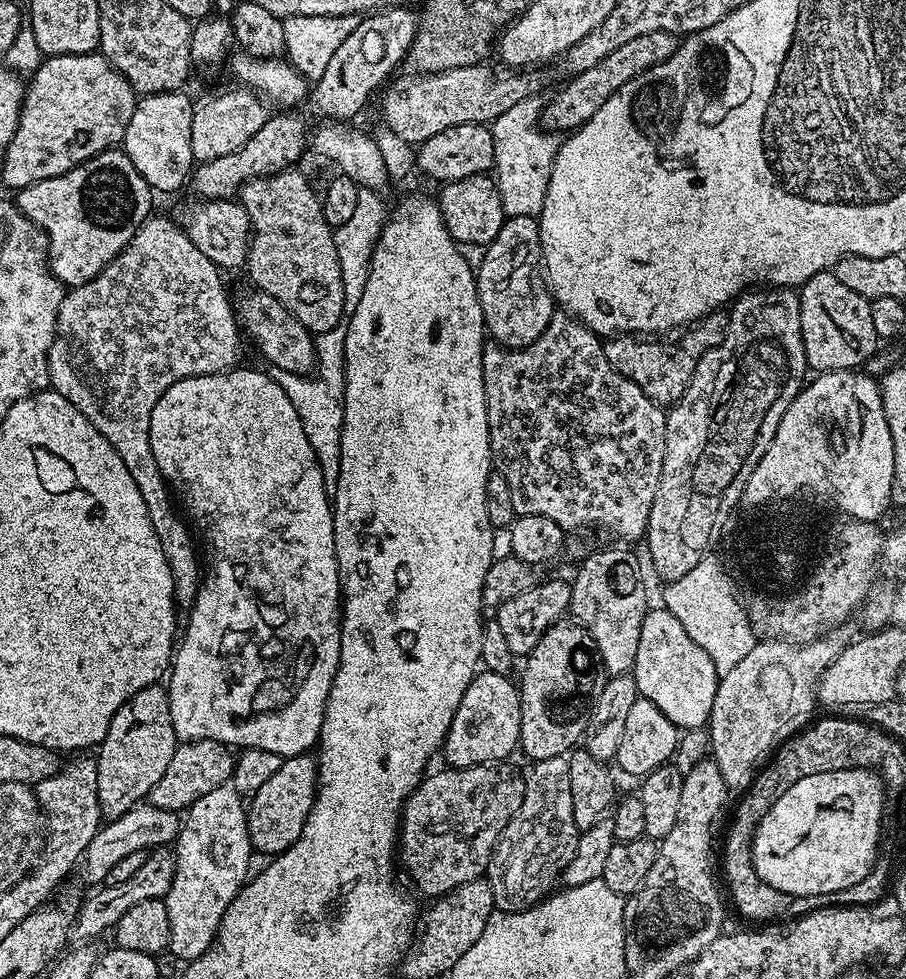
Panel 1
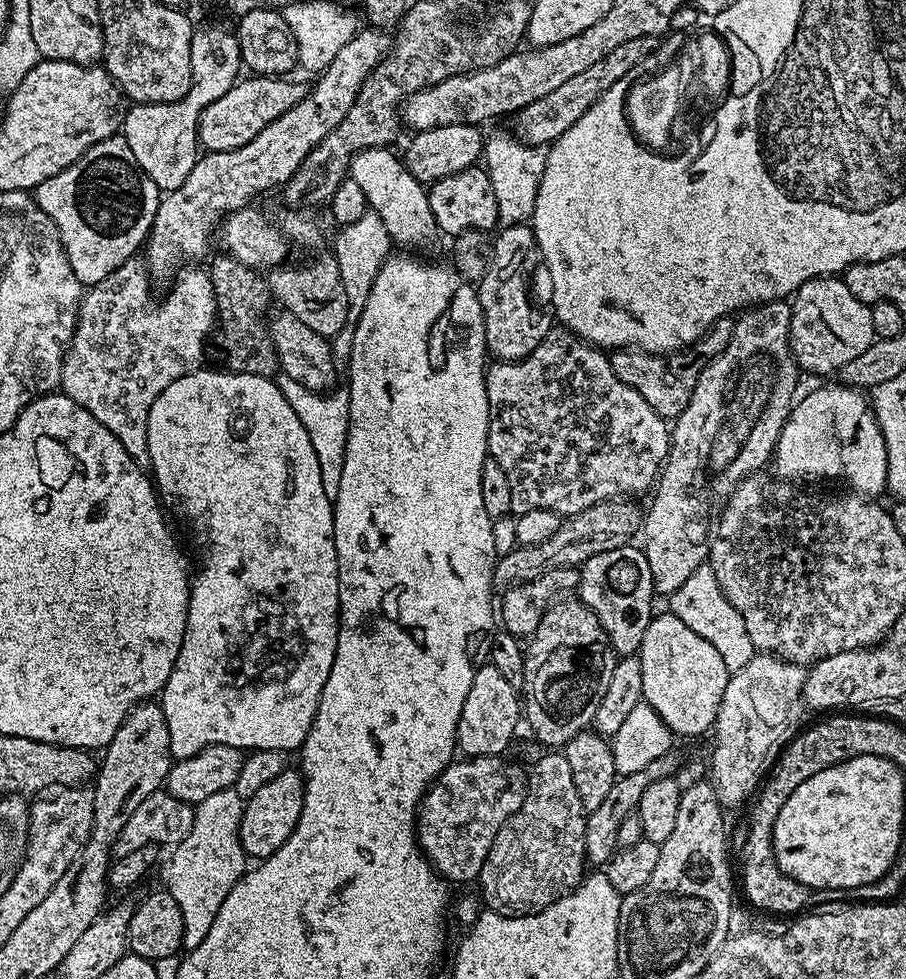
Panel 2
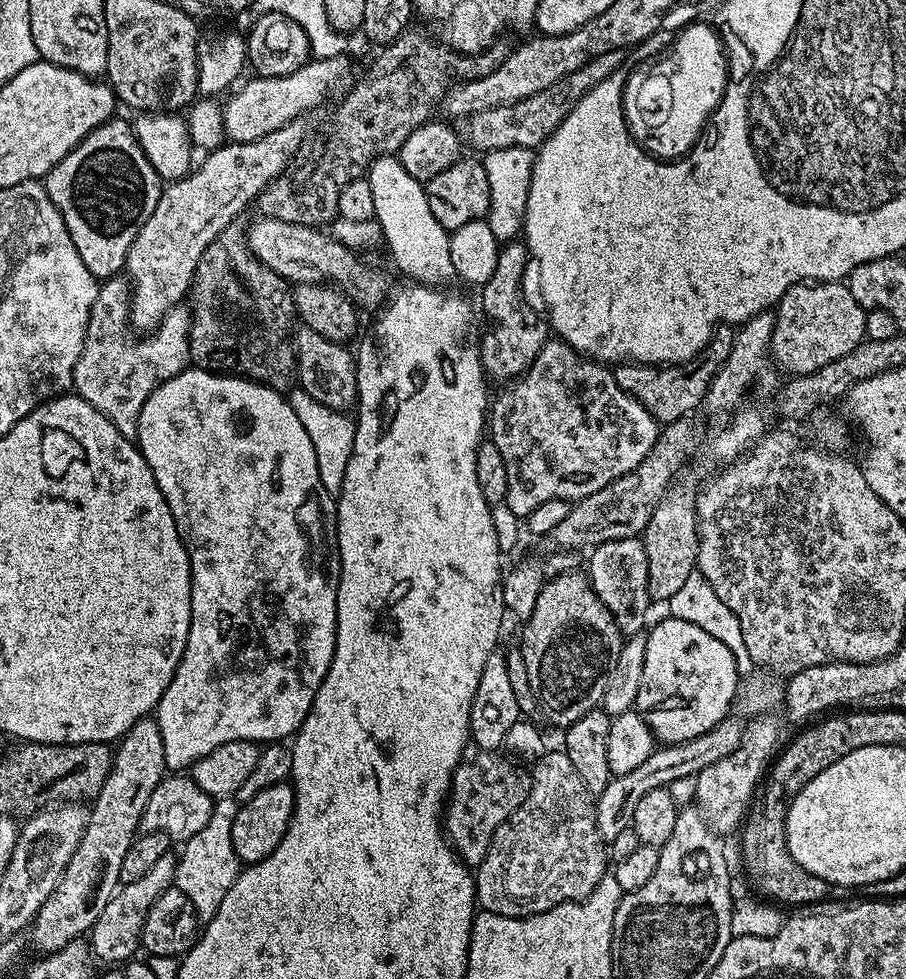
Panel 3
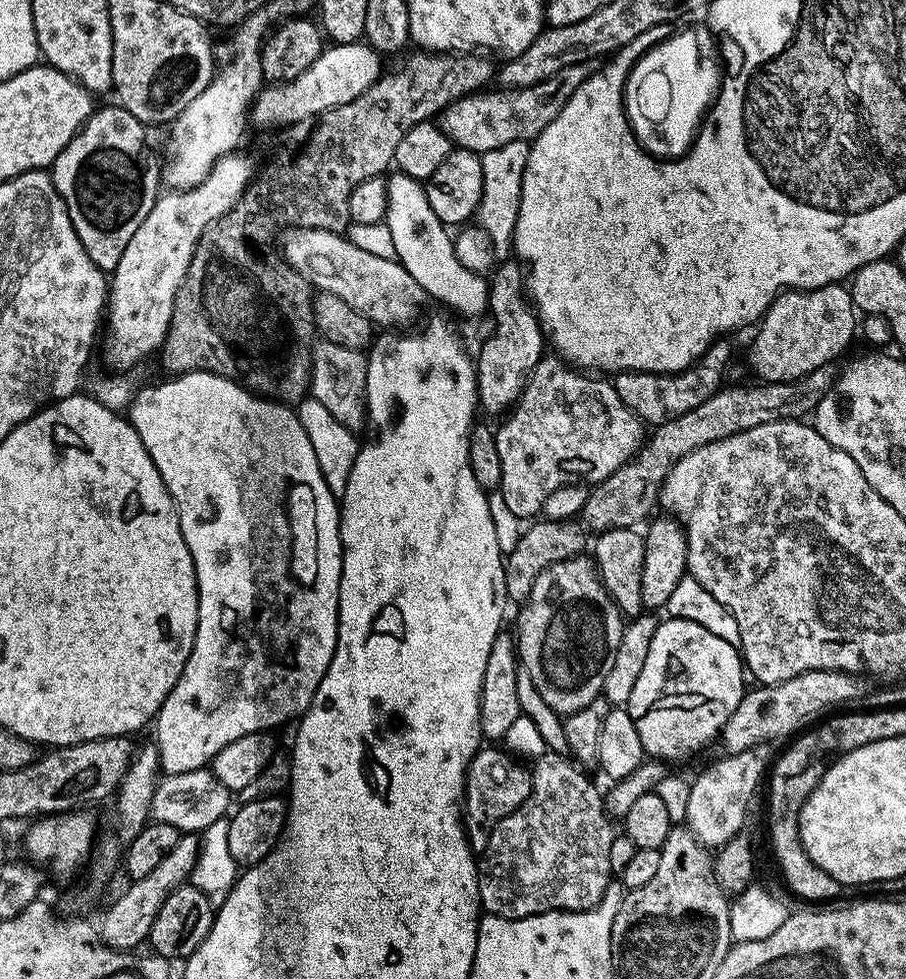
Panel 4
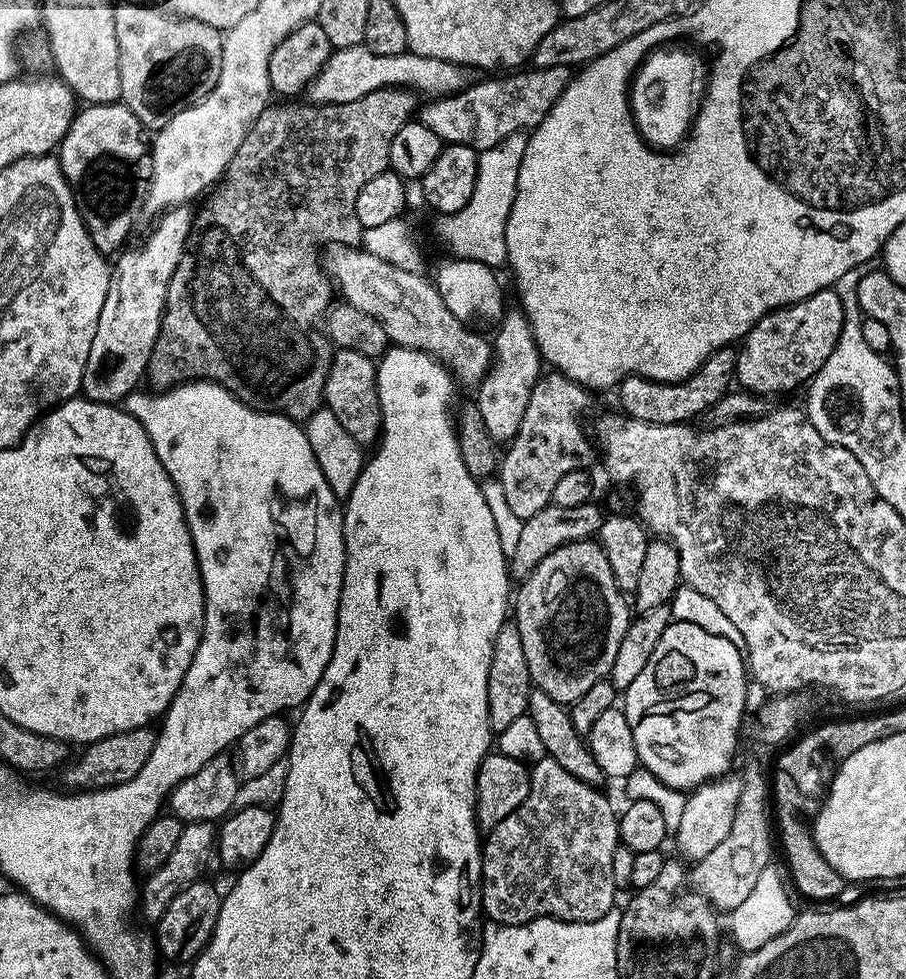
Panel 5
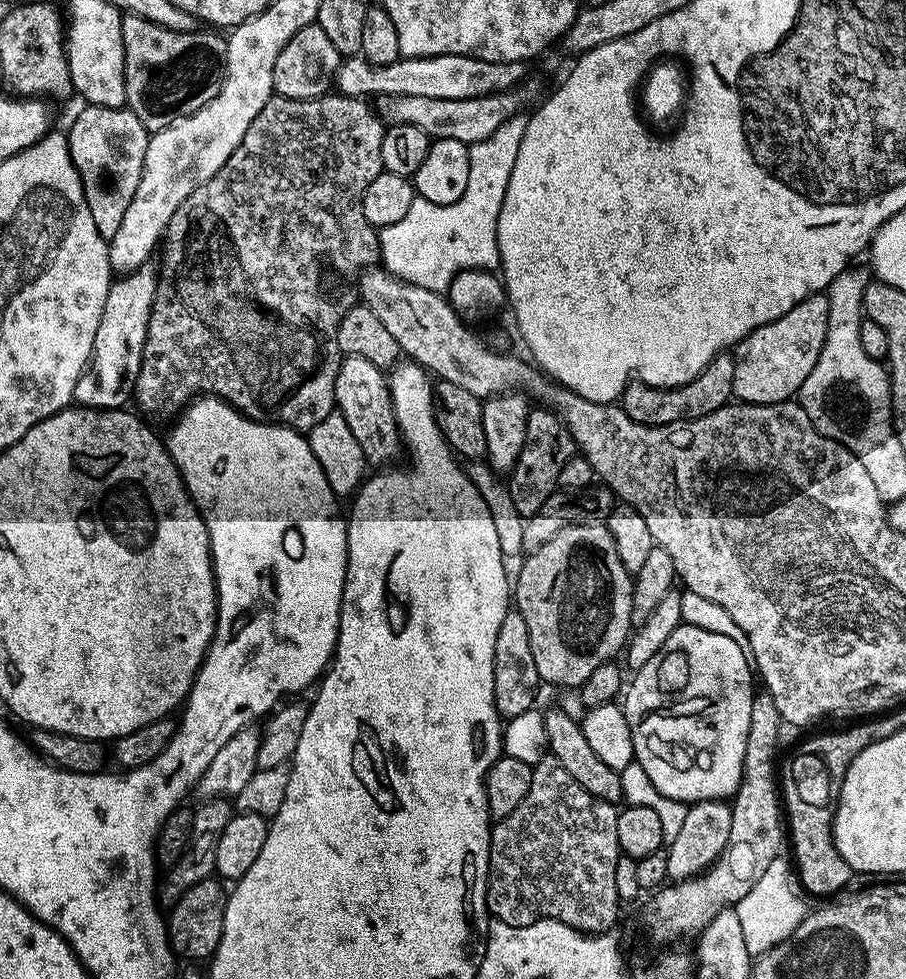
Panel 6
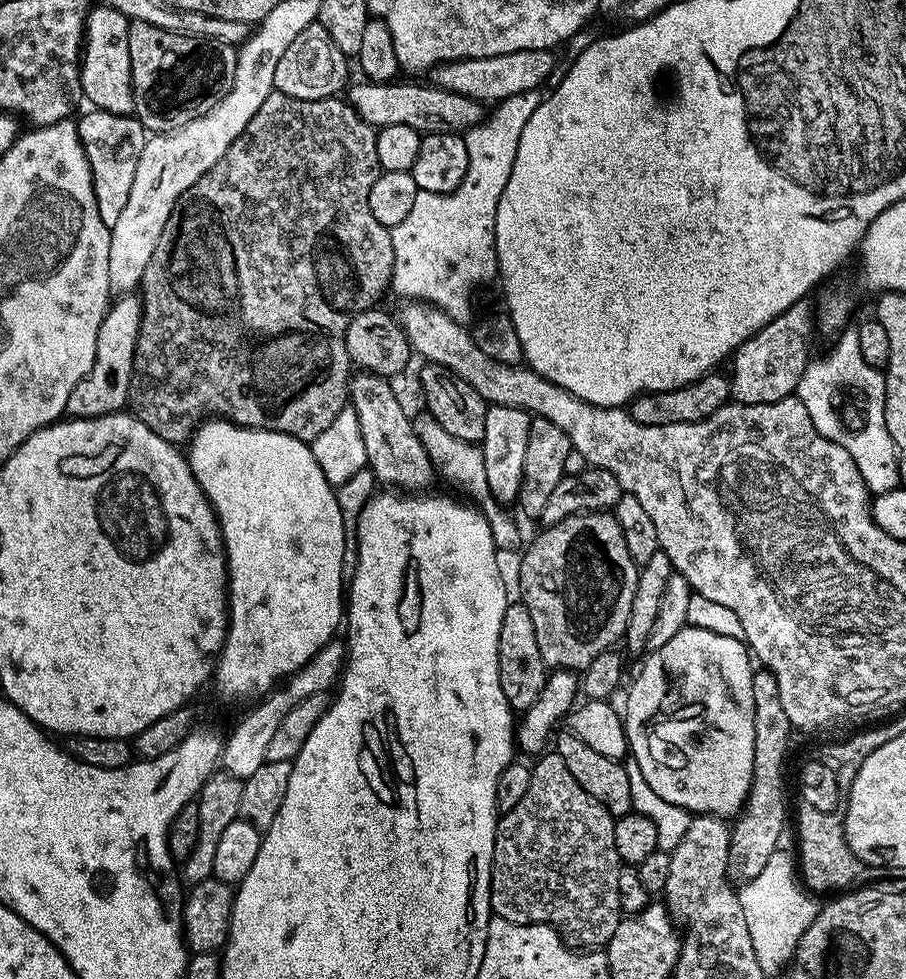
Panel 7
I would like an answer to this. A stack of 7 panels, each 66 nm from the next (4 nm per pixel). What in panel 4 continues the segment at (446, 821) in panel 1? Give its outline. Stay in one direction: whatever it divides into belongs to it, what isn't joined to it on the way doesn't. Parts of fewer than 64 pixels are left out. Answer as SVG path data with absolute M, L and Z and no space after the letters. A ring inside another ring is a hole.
M496 746L481 747L470 762L468 777L464 783L462 823L473 853L482 854L490 842L490 834L494 834L494 826L498 826L502 818L518 810L522 802L526 802L532 789L532 773L523 766L525 767L519 759L513 758L507 751Z

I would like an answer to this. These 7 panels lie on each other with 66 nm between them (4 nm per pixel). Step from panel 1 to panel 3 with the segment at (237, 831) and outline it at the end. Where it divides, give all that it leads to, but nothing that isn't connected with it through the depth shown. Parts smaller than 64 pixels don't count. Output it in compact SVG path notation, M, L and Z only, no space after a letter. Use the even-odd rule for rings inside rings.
M219 797L214 802L213 812L206 826L192 838L183 843L182 854L179 853L176 863L176 882L187 896L197 917L204 922L212 919L217 913L222 899L229 893L242 871L242 865L234 853L233 839L230 835L237 817L239 803L233 797Z

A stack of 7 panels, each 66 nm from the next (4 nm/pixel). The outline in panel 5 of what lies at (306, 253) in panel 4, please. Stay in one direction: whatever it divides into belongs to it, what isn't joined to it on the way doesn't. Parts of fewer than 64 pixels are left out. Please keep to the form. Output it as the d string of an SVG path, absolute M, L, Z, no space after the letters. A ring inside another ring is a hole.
M332 246L322 256L322 264L333 285L342 295L343 303L358 306L370 314L382 330L386 330L389 341L401 348L413 348L439 360L461 385L475 386L488 371L492 358L492 344L480 340L479 331L462 323L442 302L435 283L419 271L399 268L374 254L356 246Z

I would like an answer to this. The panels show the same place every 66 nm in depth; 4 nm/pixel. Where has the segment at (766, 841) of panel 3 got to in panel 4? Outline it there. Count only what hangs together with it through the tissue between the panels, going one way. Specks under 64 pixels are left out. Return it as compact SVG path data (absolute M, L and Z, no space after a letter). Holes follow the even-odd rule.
M773 761L769 776L768 784L770 788L768 790L768 816L766 818L768 822L768 834L770 836L770 846L772 852L778 862L778 866L782 872L785 884L789 890L796 896L808 901L814 902L813 904L822 904L830 902L834 896L835 898L839 895L840 885L837 880L830 877L830 874L822 870L821 867L815 866L812 859L805 854L804 847L801 844L800 838L800 807L805 803L809 794L812 792L814 787L810 784L800 784L800 775L796 772L784 772L784 776L775 776L771 772L780 772L780 763Z

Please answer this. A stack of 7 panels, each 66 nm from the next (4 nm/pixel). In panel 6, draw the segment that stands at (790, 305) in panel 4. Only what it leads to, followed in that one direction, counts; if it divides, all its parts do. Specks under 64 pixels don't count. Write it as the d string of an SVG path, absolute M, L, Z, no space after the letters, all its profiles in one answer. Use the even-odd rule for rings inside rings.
M824 294L807 296L794 306L794 310L786 310L782 318L758 326L758 330L741 340L734 349L733 397L742 404L777 404L793 399L810 370L814 370L827 333L828 297Z

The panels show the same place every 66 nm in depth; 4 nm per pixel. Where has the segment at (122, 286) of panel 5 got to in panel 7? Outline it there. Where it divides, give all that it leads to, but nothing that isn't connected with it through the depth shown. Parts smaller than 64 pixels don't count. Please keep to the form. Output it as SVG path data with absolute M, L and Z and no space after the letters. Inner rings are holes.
M139 295L121 296L109 303L108 312L102 318L102 326L98 330L94 366L90 366L82 382L78 382L78 386L70 390L70 398L66 398L64 410L69 417L81 420L91 416L108 416L112 412L121 411L127 405L141 318Z

